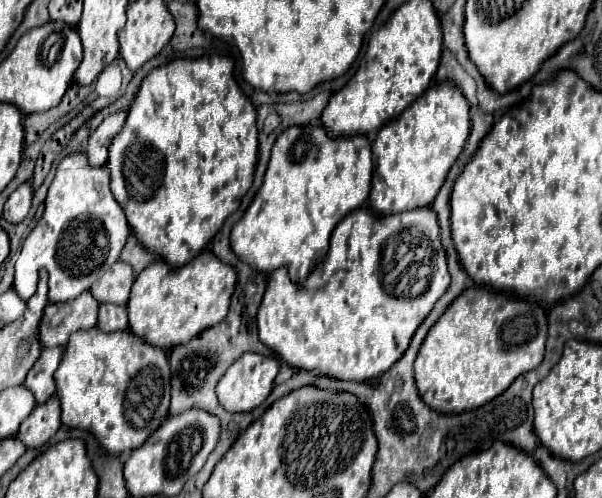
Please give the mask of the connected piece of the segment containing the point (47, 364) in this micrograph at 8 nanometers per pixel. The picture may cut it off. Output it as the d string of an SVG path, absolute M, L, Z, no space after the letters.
M43 348L41 358L29 370L25 378L25 386L35 394L37 404L43 404L55 394L55 370L59 368L63 358L63 348Z

